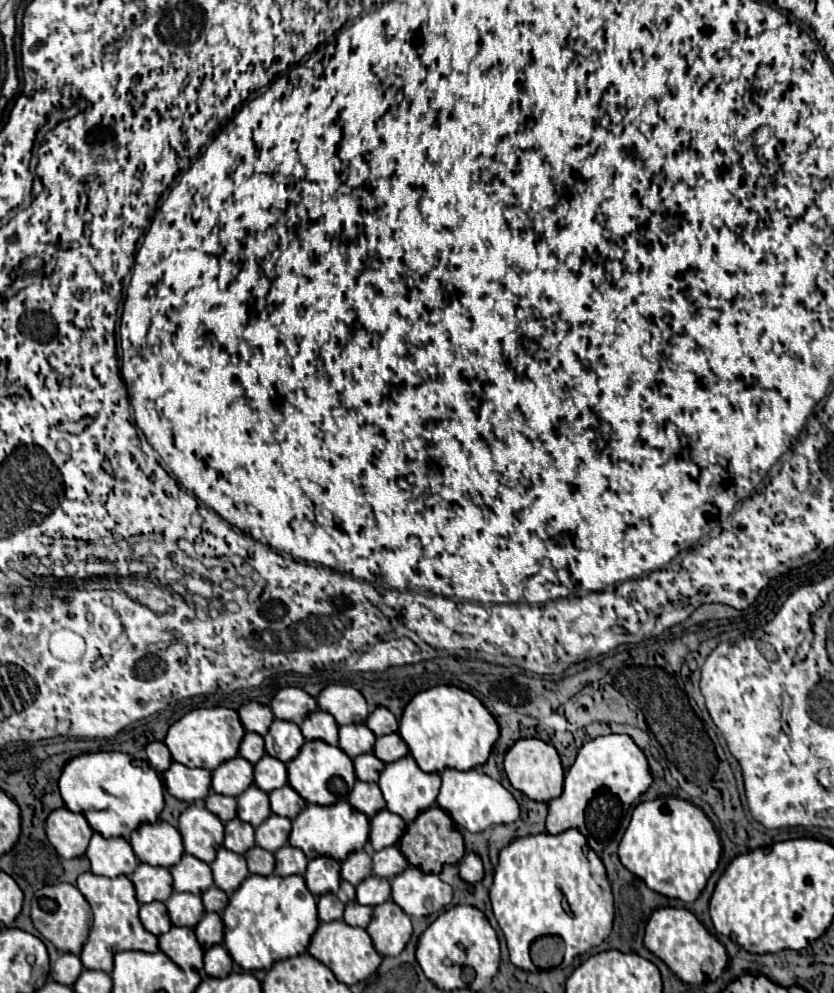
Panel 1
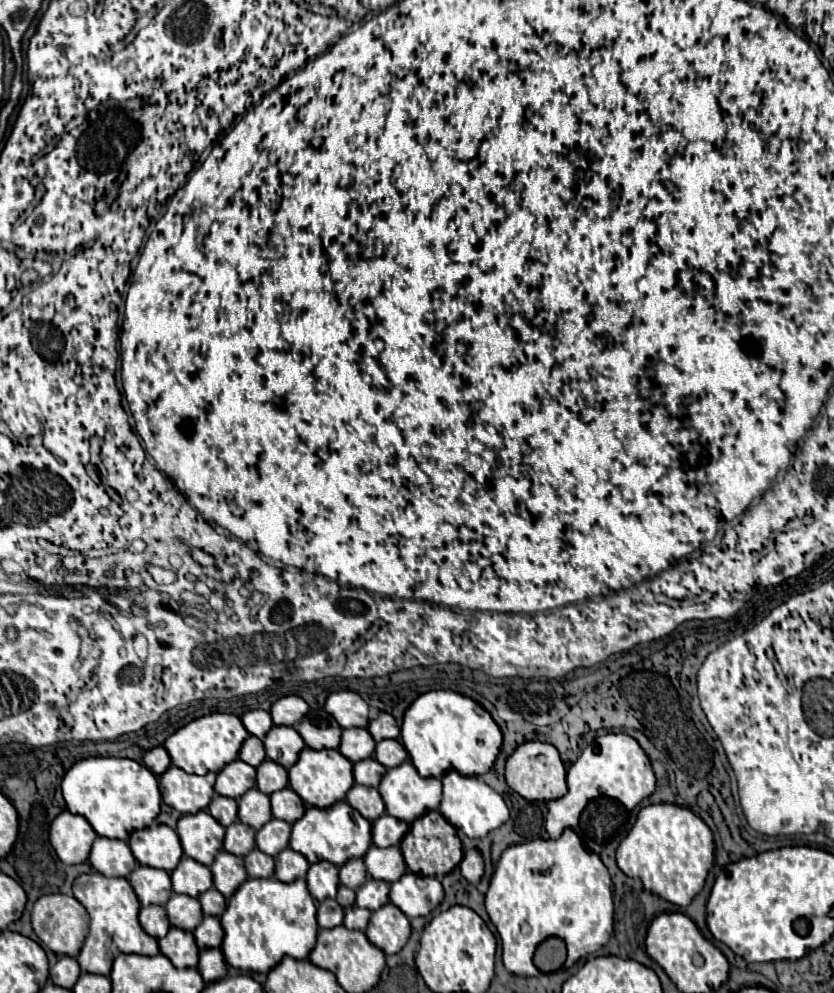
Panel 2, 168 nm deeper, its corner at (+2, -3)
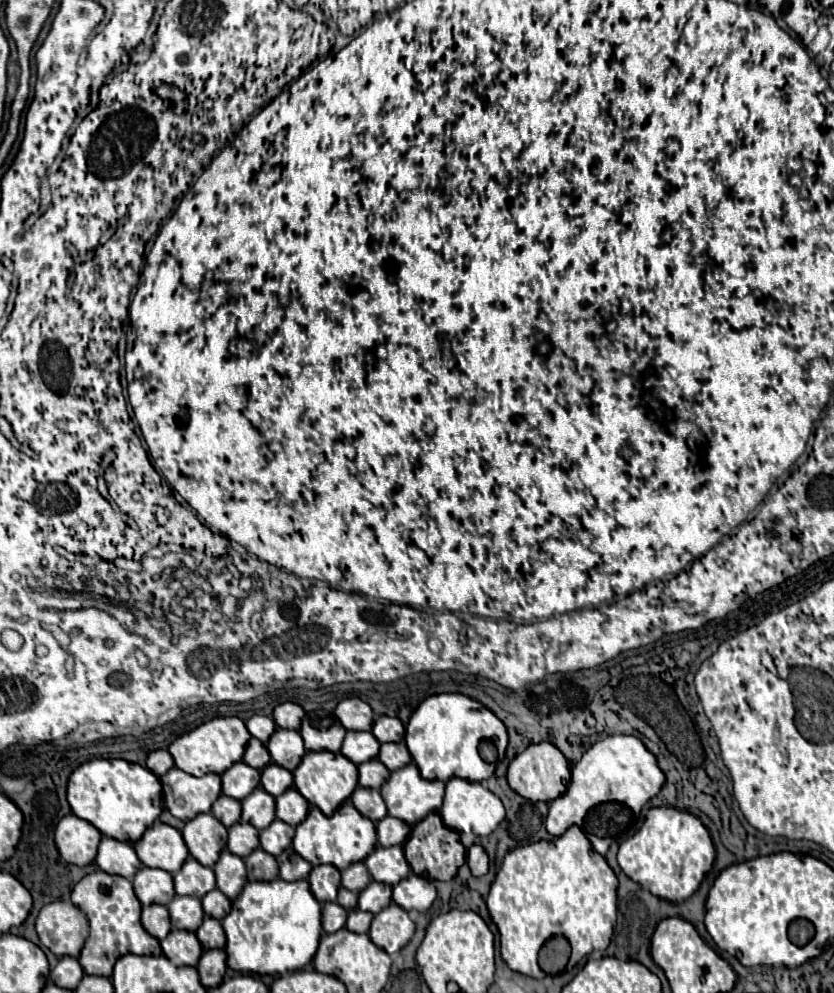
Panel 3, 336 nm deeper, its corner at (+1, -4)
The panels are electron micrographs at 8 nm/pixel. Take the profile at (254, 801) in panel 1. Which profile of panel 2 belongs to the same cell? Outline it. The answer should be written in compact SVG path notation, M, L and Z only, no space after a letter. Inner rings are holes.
M257 788L247 790L237 800L237 804L239 804L239 820L243 824L251 826L253 830L259 830L265 822L269 822L273 818L271 806L269 806L269 796Z

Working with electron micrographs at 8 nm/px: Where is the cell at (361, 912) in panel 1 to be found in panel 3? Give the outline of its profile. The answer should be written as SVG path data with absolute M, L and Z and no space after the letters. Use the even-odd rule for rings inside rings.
M352 909L352 911L348 911L346 929L354 931L354 933L368 933L372 917L374 917L372 913L366 913L366 911L360 911L360 909Z

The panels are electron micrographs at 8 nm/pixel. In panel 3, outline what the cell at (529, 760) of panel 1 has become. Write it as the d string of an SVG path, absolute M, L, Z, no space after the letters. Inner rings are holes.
M552 743L528 745L508 765L508 785L528 801L554 801L566 793L570 783L568 759Z

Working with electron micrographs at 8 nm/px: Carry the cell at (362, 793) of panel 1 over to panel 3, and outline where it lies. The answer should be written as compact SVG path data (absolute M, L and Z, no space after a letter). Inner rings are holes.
M356 787L350 801L354 803L354 807L358 807L358 811L362 811L362 815L366 815L372 821L378 821L378 819L386 817L384 799L382 799L380 791L376 791L376 789Z

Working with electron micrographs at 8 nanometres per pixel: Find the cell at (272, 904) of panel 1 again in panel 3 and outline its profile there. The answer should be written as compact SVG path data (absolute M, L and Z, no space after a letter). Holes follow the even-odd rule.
M248 881L242 893L234 899L232 911L222 919L222 927L226 931L226 955L228 967L240 973L258 973L258 975L286 975L304 967L312 961L318 941L322 935L320 925L320 903L310 893L310 885L306 881Z

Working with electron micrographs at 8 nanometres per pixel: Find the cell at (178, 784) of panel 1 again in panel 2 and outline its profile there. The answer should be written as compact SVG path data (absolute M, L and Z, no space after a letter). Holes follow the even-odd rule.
M169 766L159 778L163 802L181 814L197 814L205 810L215 794L215 774L185 774L177 766Z

